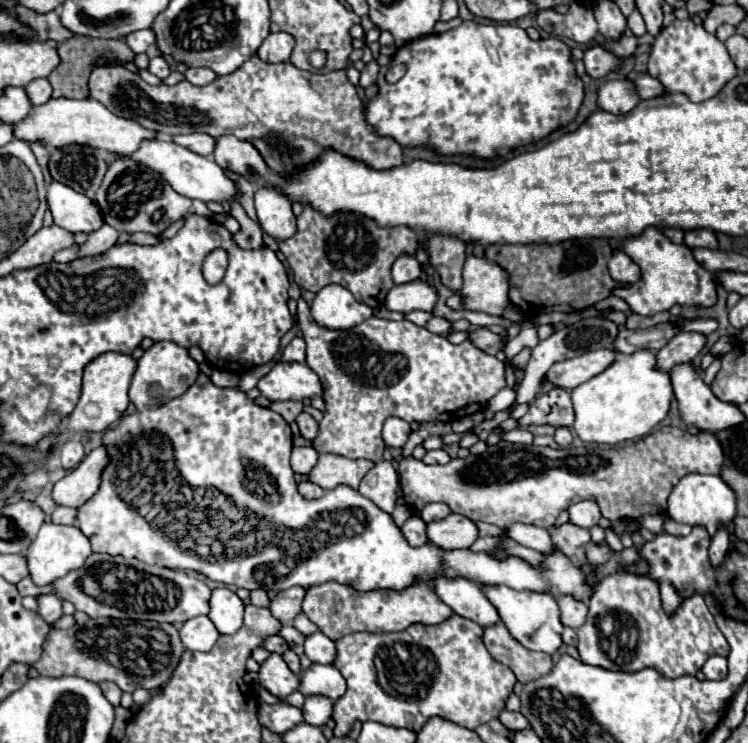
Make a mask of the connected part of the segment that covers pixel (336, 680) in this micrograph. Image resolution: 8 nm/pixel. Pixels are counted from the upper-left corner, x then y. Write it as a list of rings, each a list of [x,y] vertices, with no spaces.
[[[313,663],[309,669],[301,673],[299,691],[303,695],[325,695],[333,701],[345,695],[347,681],[335,665]]]

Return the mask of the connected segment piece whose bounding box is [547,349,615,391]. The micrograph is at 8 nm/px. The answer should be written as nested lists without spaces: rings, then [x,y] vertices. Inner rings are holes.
[[[599,349],[599,351],[583,353],[573,359],[559,361],[547,371],[547,381],[555,387],[571,391],[581,383],[589,381],[591,377],[595,377],[597,373],[605,371],[613,363],[613,359],[615,353],[611,349]]]

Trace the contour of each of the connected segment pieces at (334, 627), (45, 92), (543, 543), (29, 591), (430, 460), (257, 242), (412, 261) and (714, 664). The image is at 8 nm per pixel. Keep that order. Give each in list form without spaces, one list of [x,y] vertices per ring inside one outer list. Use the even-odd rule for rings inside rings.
[[[327,581],[307,589],[307,595],[303,599],[303,613],[321,629],[321,633],[325,633],[333,641],[357,631],[383,633],[383,631],[405,631],[415,623],[441,625],[443,621],[453,617],[453,609],[447,607],[435,595],[435,591],[423,581],[415,581],[401,591],[379,589],[367,593],[355,591],[353,587],[337,581]]]
[[[37,79],[37,81],[31,81],[27,87],[25,87],[31,103],[35,107],[39,105],[45,105],[49,99],[51,99],[51,93],[53,93],[53,87],[47,79]]]
[[[521,523],[511,525],[507,529],[507,535],[511,539],[515,539],[519,545],[531,547],[531,549],[543,553],[543,555],[553,555],[557,551],[549,531],[541,529],[541,527],[535,527],[535,525],[521,525]]]
[[[31,577],[19,581],[19,583],[17,583],[17,589],[19,589],[21,595],[33,595],[33,597],[37,597],[37,595],[51,595],[51,593],[53,593],[53,585],[43,585],[43,587],[39,587],[39,585],[33,583]]]
[[[437,449],[437,451],[427,451],[425,457],[423,457],[423,463],[425,465],[445,465],[449,463],[451,457],[447,455],[445,449]]]
[[[237,201],[231,203],[231,215],[233,215],[233,217],[239,221],[239,225],[241,225],[241,229],[233,235],[233,239],[237,241],[237,245],[239,245],[241,249],[259,249],[259,247],[263,245],[263,239],[261,239],[263,231],[261,231],[261,227],[245,215],[243,207],[241,207]]]
[[[399,255],[397,261],[393,263],[393,281],[399,283],[409,283],[421,277],[421,265],[417,263],[417,259],[413,255]]]
[[[711,655],[703,665],[703,673],[705,673],[707,679],[713,679],[713,681],[727,677],[727,657]]]

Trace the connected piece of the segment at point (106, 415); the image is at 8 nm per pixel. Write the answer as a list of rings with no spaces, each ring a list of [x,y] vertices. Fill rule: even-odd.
[[[113,351],[103,353],[103,355],[95,357],[91,363],[87,363],[85,373],[83,373],[83,387],[81,387],[79,403],[73,409],[73,413],[69,413],[61,421],[61,431],[51,441],[55,445],[61,445],[67,439],[71,439],[77,431],[103,431],[113,421],[121,419],[129,405],[127,391],[129,391],[129,383],[131,383],[135,369],[137,369],[137,361],[131,355],[113,353]]]

